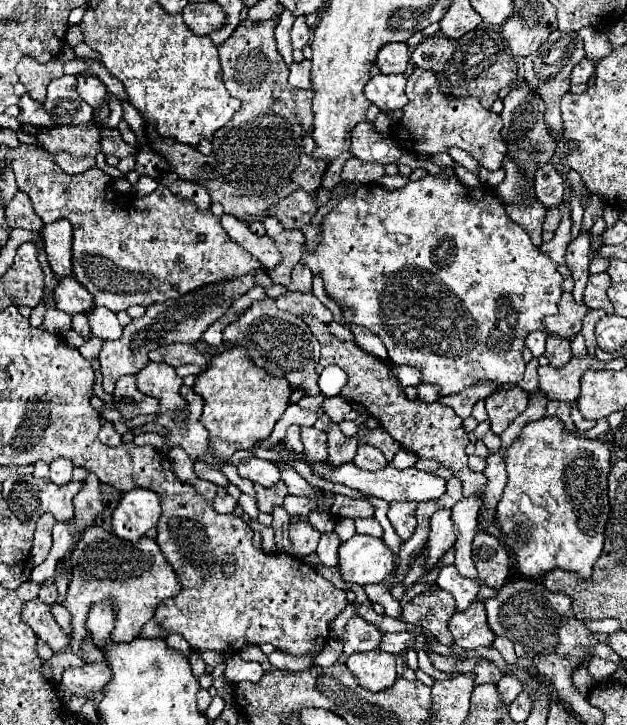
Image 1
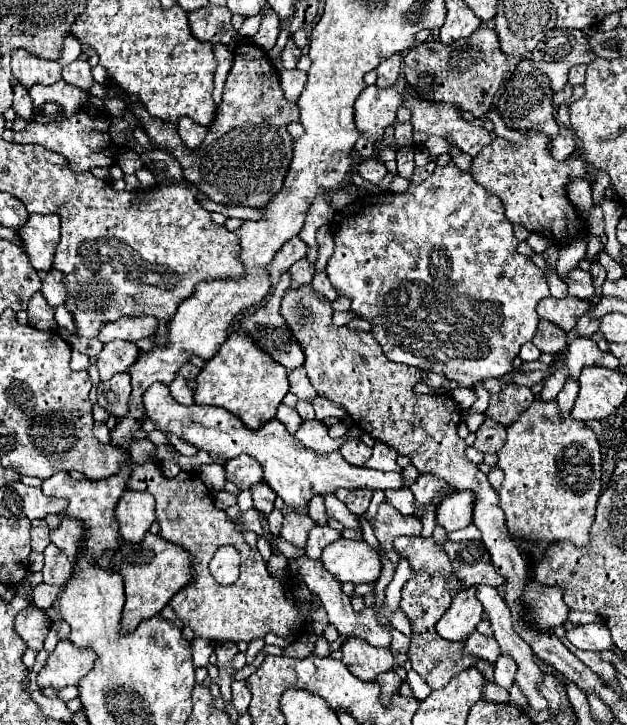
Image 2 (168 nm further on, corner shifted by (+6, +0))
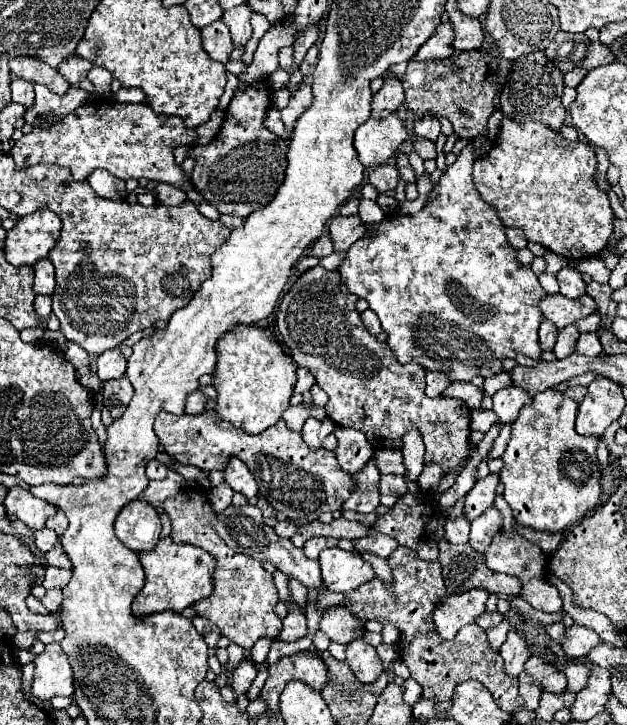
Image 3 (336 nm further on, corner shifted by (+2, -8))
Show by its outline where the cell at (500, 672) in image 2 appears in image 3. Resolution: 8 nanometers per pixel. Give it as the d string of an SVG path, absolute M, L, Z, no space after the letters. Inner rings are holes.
M512 628L508 632L506 642L500 648L500 656L504 658L504 670L506 670L506 674L518 678L518 674L524 670L524 664L530 658L530 654L532 652L530 652L526 640L522 638L522 634L516 628Z

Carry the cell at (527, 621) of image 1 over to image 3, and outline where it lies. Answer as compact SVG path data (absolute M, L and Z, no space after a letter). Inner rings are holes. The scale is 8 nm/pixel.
M498 532L492 540L492 544L486 550L486 564L495 572L517 576L522 580L522 598L528 598L528 604L542 612L562 612L562 596L558 588L546 582L546 570L548 570L548 556L540 550L540 546L528 542L526 538L514 534L502 534Z

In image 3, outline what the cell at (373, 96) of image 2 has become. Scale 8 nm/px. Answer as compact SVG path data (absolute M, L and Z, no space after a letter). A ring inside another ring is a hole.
M392 112L386 118L368 118L368 122L358 126L354 146L360 162L372 168L388 162L406 138L408 134L404 122L400 120L398 112Z

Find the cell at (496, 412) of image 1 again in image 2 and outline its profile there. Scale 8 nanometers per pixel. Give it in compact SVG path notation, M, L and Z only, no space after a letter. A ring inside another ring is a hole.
M504 384L498 394L490 396L490 406L486 414L490 414L502 426L508 426L530 406L532 400L534 400L534 394L530 392L528 386Z

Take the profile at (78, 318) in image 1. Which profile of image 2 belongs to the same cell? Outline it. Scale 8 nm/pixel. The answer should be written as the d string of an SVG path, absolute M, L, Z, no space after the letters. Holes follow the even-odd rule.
M58 306L58 308L56 308L56 322L58 322L58 326L64 326L64 328L68 328L70 332L74 332L74 318L72 318L72 314L68 312L66 306Z

